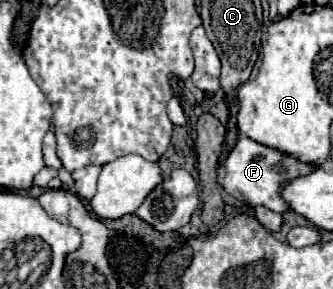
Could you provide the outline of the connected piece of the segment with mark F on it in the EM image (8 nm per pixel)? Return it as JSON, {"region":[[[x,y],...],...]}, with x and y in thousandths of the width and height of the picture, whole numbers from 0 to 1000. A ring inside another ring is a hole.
{"region":[[[721,474],[697,529],[655,578],[655,633],[685,675],[751,716],[793,709],[829,737],[853,737],[865,709],[841,696],[841,626],[865,626],[877,612],[895,612],[901,599],[931,599],[937,585],[949,585],[949,571],[901,571],[901,557],[853,543],[853,529],[829,529],[829,516],[805,516],[793,502],[769,502],[769,488],[745,474]]]}

